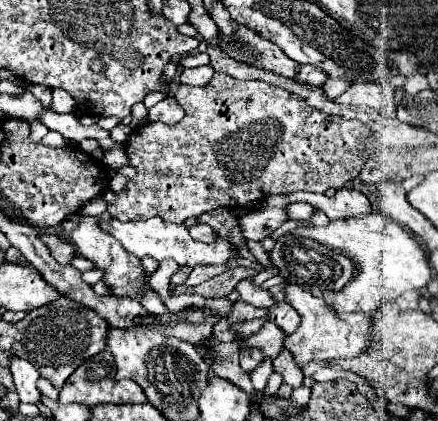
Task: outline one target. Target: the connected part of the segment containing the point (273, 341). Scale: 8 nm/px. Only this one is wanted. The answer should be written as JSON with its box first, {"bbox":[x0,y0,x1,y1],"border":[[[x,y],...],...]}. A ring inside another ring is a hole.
{"bbox":[241,322,285,358],"border":[[[265,322],[259,332],[241,340],[241,348],[251,348],[251,350],[257,348],[263,350],[267,358],[275,358],[283,348],[285,338],[284,332],[276,324]]]}

